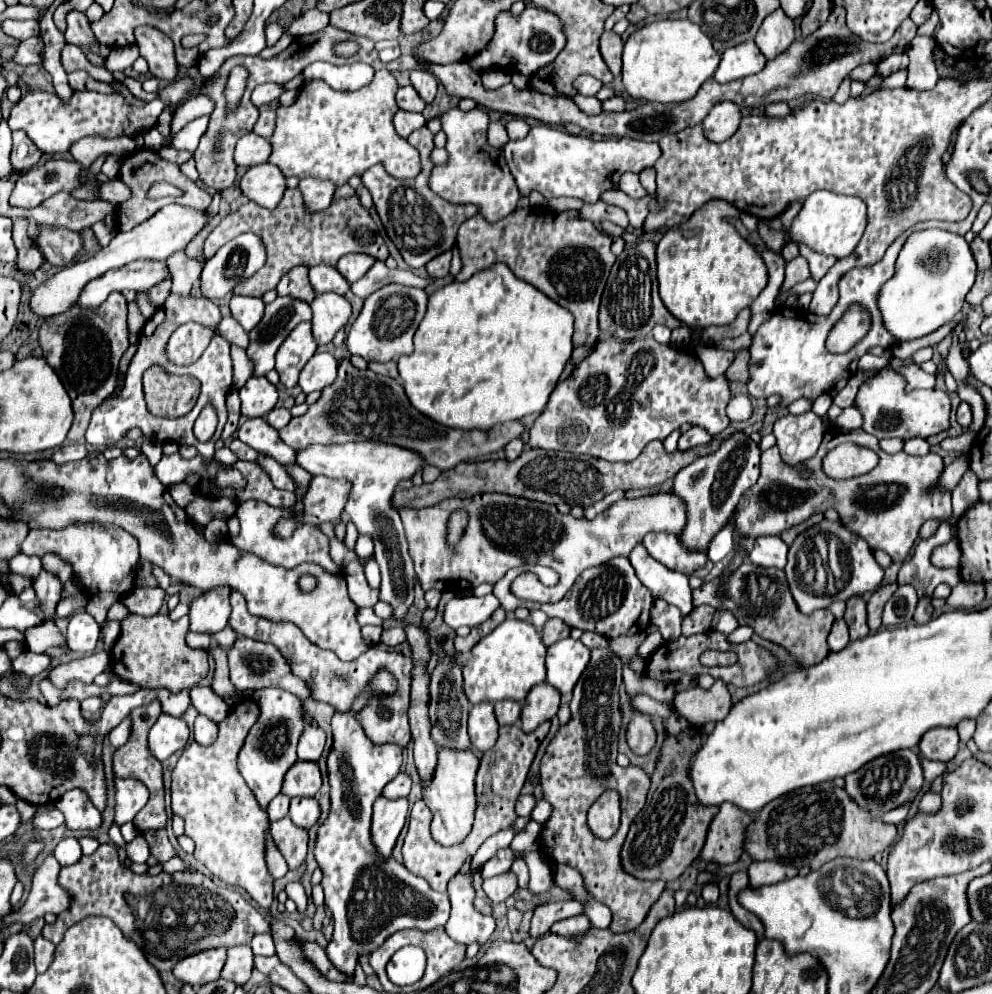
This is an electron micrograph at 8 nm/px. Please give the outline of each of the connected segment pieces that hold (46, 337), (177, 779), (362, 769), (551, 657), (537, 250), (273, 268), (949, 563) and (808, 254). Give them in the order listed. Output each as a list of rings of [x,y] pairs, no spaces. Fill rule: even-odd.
[[[112,293],[102,307],[96,309],[80,309],[72,307],[72,311],[50,317],[40,327],[40,347],[44,351],[44,359],[58,373],[62,385],[66,387],[72,409],[74,423],[68,431],[70,443],[80,443],[90,423],[90,415],[98,403],[102,403],[116,385],[118,363],[124,351],[128,349],[128,327],[126,327],[126,299],[122,293]]]
[[[244,697],[218,725],[220,735],[214,745],[200,747],[192,743],[184,749],[184,759],[178,759],[180,767],[172,771],[172,813],[184,819],[186,835],[196,843],[194,857],[216,879],[242,887],[260,907],[270,907],[274,879],[264,863],[264,831],[270,821],[236,771],[236,755],[256,715],[256,703]]]
[[[380,673],[370,689],[358,695],[352,713],[334,713],[332,717],[334,745],[328,755],[332,805],[328,819],[318,829],[314,855],[324,873],[324,903],[334,917],[334,937],[326,947],[326,955],[332,965],[348,977],[354,975],[358,957],[372,953],[392,933],[400,929],[436,929],[448,921],[450,911],[446,893],[432,891],[422,877],[416,877],[392,857],[380,859],[370,841],[372,803],[380,797],[384,785],[398,775],[402,767],[402,747],[396,743],[372,743],[364,735],[360,723],[356,723],[354,713],[368,703],[370,695],[390,695],[392,691],[396,691],[396,681],[388,673]]]
[[[572,637],[554,643],[548,647],[546,655],[546,669],[548,669],[548,683],[554,685],[562,695],[572,693],[576,681],[580,679],[582,671],[590,663],[590,649],[582,645],[582,641],[574,641]]]
[[[518,207],[496,223],[488,223],[478,213],[460,227],[456,245],[462,257],[462,271],[456,275],[458,281],[470,279],[494,263],[506,263],[520,279],[574,315],[574,343],[594,343],[598,339],[600,297],[616,257],[610,251],[612,239],[592,221],[582,219],[580,211],[554,213],[546,207]]]
[[[286,189],[280,205],[274,211],[268,211],[254,201],[242,205],[238,211],[230,213],[220,221],[220,225],[206,237],[204,241],[204,259],[208,259],[208,253],[216,253],[228,239],[240,235],[240,233],[256,233],[260,239],[264,239],[266,251],[268,251],[268,263],[258,271],[254,277],[242,279],[233,289],[237,295],[262,297],[266,291],[276,289],[280,277],[288,273],[296,265],[336,265],[342,255],[348,253],[368,253],[374,259],[386,261],[388,249],[384,245],[384,239],[378,233],[376,223],[372,221],[370,213],[360,205],[358,197],[348,199],[336,199],[330,209],[308,215],[302,205],[302,195],[298,189]]]
[[[952,539],[946,545],[940,545],[932,551],[932,559],[930,559],[936,567],[954,567],[958,569],[958,561],[960,561],[960,545],[956,539]]]
[[[800,247],[800,255],[808,259],[810,275],[812,275],[814,281],[820,281],[826,275],[826,271],[836,263],[836,259],[826,257],[826,255],[820,255],[816,251],[808,251],[808,247]]]

